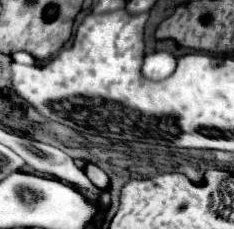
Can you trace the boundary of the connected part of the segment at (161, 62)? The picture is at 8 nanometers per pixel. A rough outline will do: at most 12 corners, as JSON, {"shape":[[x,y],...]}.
{"shape":[[157,51],[145,57],[143,75],[155,81],[175,71],[177,57]]}

